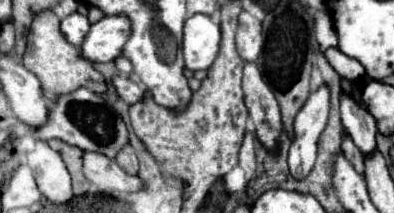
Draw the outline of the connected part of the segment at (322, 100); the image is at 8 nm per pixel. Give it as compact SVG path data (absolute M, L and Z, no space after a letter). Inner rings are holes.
M319 85L303 109L295 117L293 125L293 143L289 147L289 173L293 179L303 179L311 173L317 157L317 141L325 129L329 115L329 89L327 85Z

